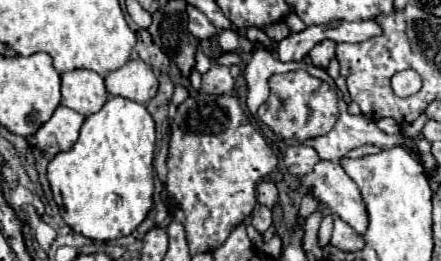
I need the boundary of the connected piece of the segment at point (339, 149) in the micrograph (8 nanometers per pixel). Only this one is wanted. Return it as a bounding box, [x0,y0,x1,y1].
[306,93,392,162]

